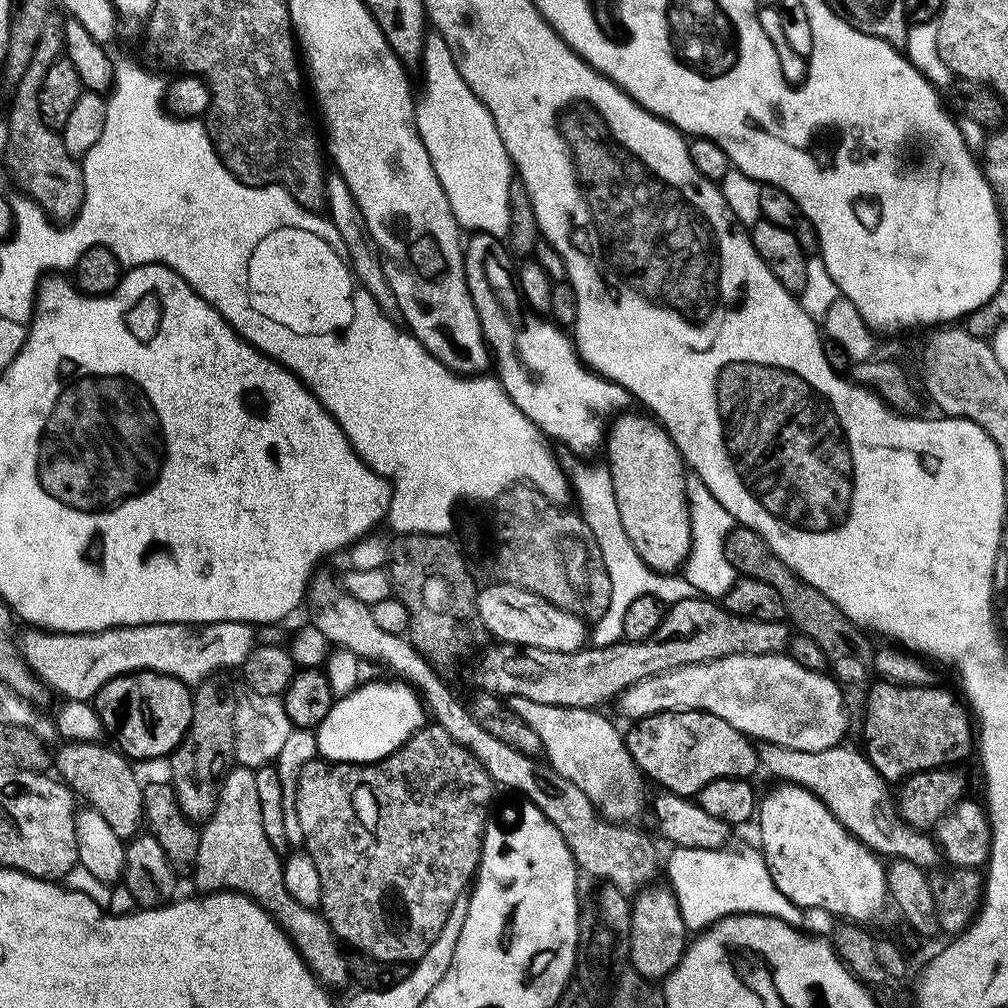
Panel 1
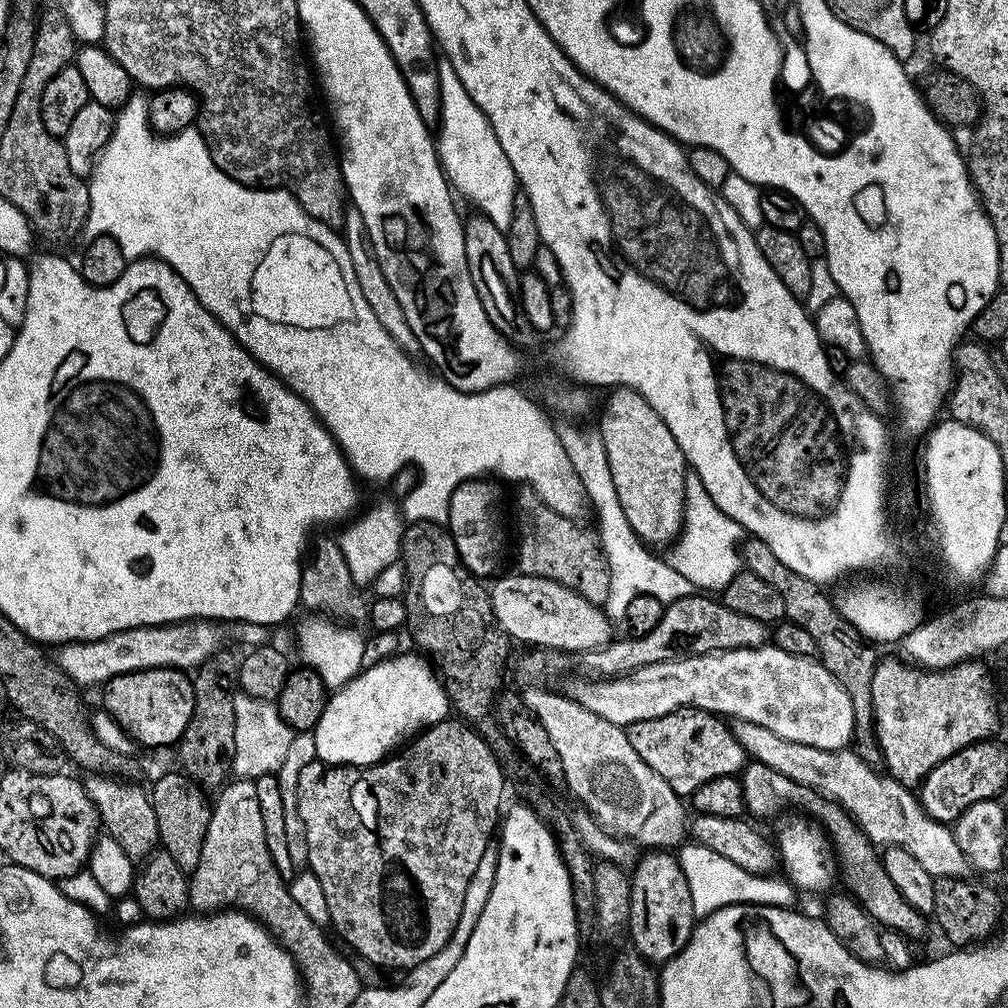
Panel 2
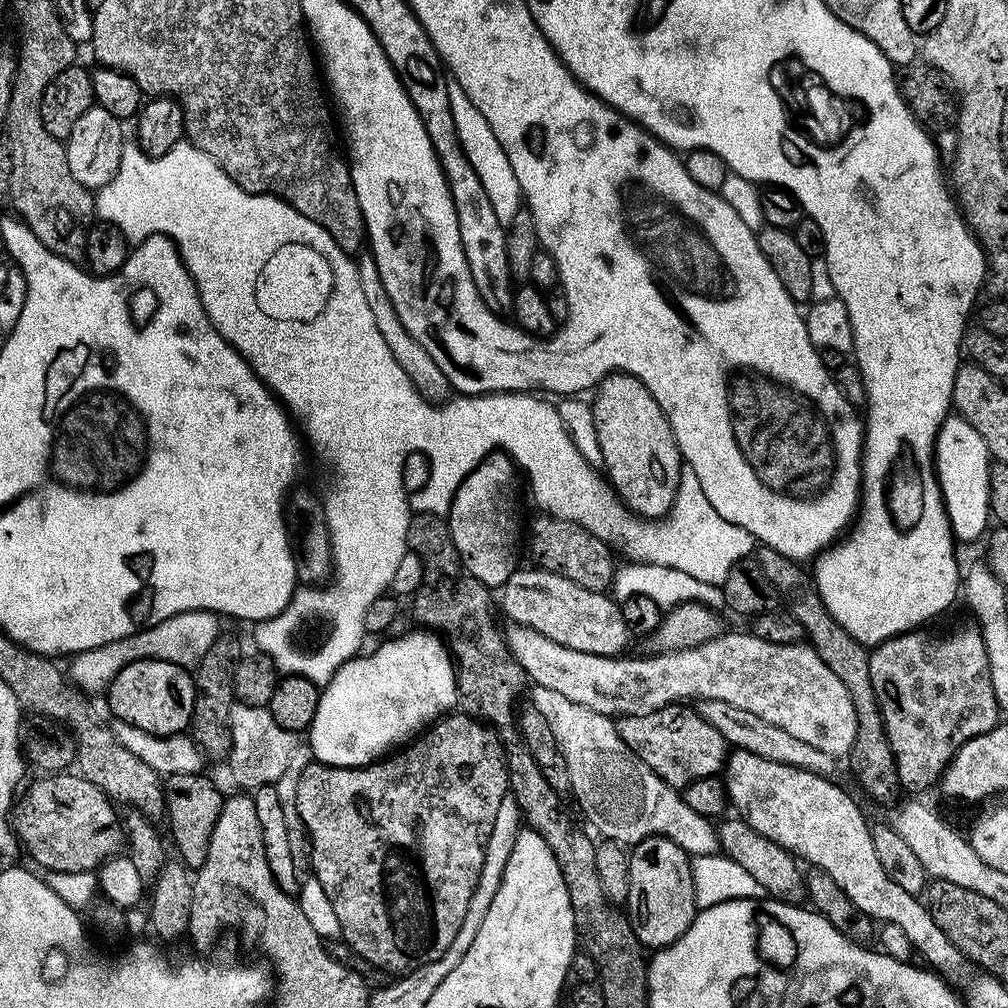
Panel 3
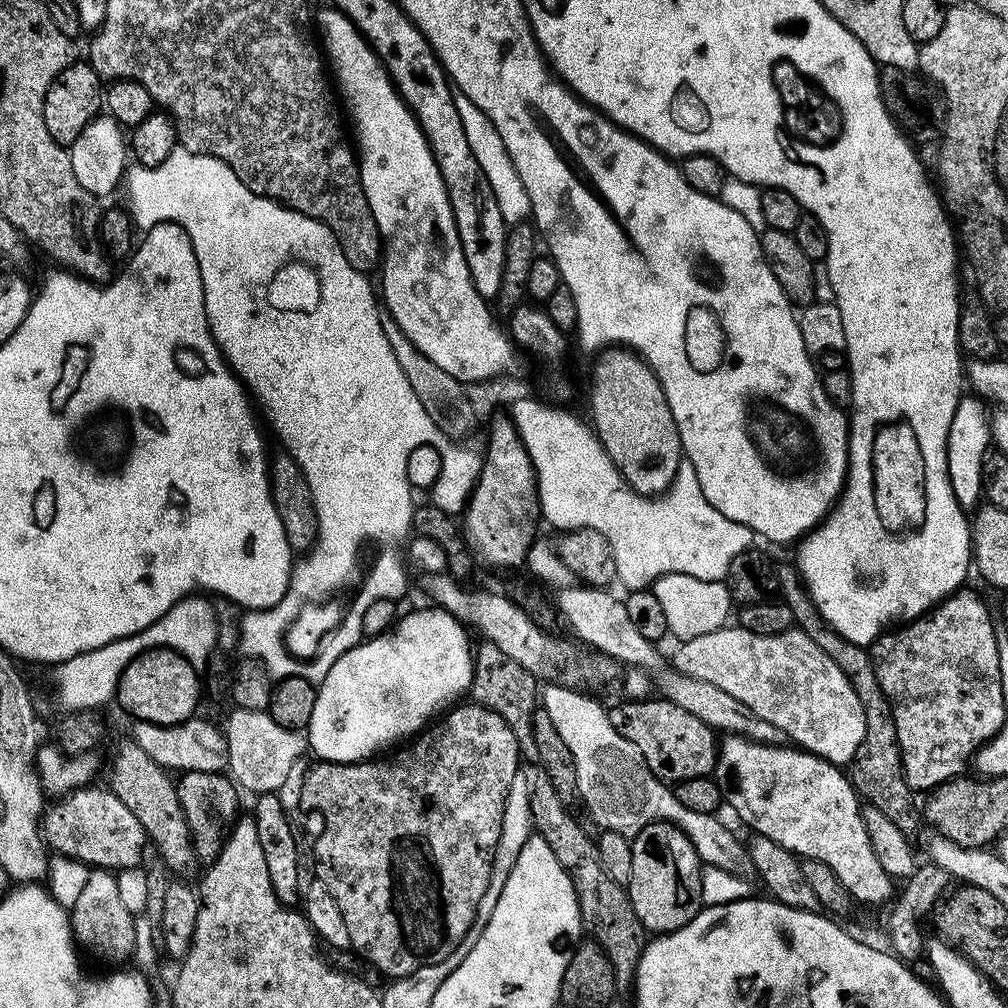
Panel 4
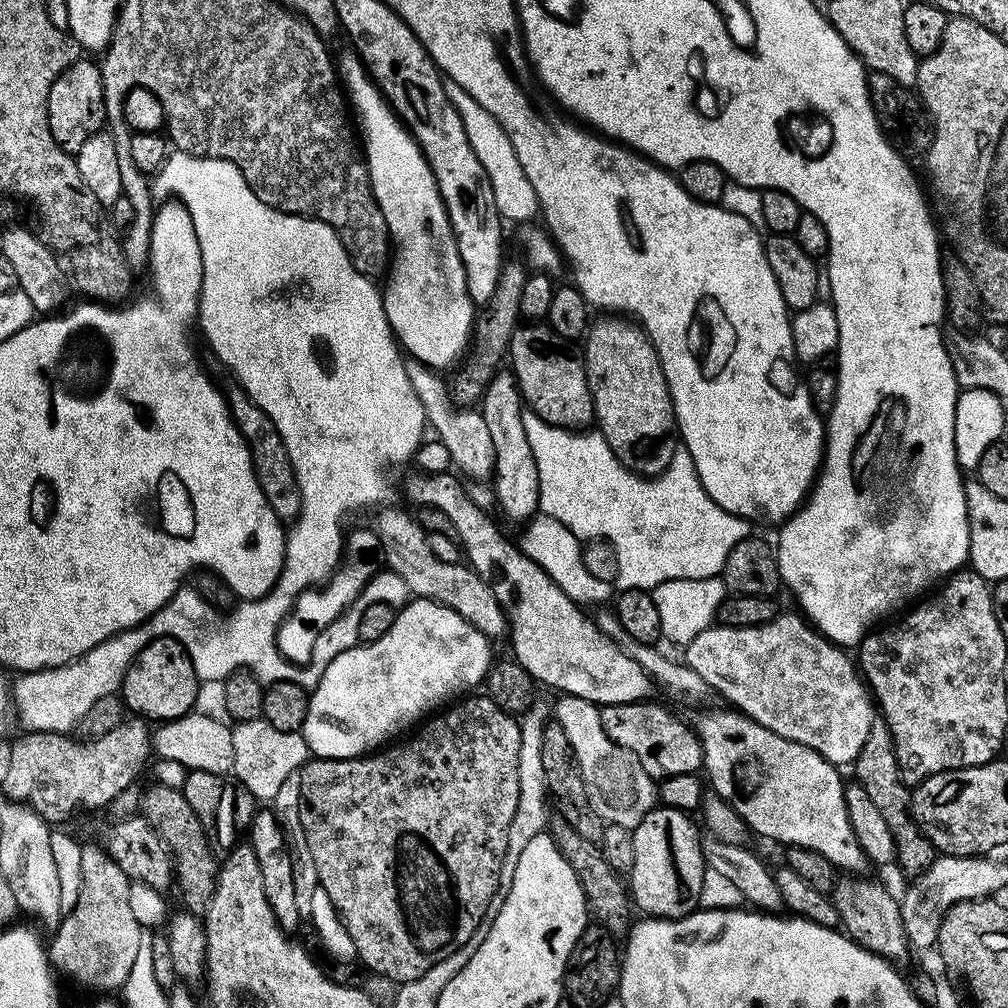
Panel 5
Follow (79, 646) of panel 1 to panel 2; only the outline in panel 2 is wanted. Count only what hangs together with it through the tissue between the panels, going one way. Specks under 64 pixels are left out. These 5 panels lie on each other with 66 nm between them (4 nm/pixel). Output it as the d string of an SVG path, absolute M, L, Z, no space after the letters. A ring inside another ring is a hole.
M194 620L191 622L177 622L175 624L162 624L150 628L127 628L124 632L115 632L101 640L77 640L70 644L59 645L55 649L54 663L77 686L84 684L97 684L103 686L116 676L127 672L141 672L144 668L178 668L181 670L196 670L206 662L214 653L222 648L220 632L215 623L207 620Z

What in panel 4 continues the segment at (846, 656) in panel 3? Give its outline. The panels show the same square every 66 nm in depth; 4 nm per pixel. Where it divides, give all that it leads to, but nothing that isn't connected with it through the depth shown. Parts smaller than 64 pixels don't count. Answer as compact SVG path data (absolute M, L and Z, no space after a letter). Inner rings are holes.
M791 563L782 565L780 569L777 567L774 580L778 585L778 596L780 592L779 599L786 606L790 606L793 625L801 628L818 645L818 650L822 650L822 654L830 654L830 658L838 662L842 674L848 676L848 681L854 686L854 694L858 694L858 702L862 704L862 714L866 716L866 732L862 734L862 743L859 744L858 750L854 750L854 758L846 766L848 780L854 785L857 793L867 803L882 810L882 814L886 814L886 818L890 818L894 826L898 826L907 834L911 833L911 828L916 824L915 818L912 817L914 790L904 777L898 734L892 717L892 704L886 698L886 694L882 694L882 686L878 686L869 649L863 644L855 644L842 638L838 630L827 624L818 606L814 606L799 572Z

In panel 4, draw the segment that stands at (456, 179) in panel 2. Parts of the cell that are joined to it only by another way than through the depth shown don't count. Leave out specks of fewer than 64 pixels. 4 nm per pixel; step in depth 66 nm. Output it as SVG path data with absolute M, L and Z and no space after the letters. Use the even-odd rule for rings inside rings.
M457 87L452 89L454 106L458 106L458 118L462 118L462 130L466 130L466 142L470 142L470 150L474 158L478 158L478 166L482 166L482 174L486 174L486 182L494 190L494 198L498 202L498 210L502 210L502 218L505 225L523 224L531 217L530 194L522 186L522 178L518 170L514 170L514 162L502 146L502 138L498 138L498 130L490 122L490 118L482 108L474 106L466 94Z

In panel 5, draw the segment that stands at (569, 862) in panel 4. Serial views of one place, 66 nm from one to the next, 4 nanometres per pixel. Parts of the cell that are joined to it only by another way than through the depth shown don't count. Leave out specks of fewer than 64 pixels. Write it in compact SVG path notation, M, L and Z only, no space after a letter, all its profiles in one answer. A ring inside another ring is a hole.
M556 818L551 821L550 835L560 853L566 858L566 862L570 862L574 874L578 874L578 882L582 886L585 898L588 899L591 919L612 933L613 936L623 937L630 928L630 919L628 920L630 892L625 881L623 884L620 881L623 879L605 862L599 847L586 842L586 838L582 838L582 834L578 834L578 830L574 830L564 820Z

